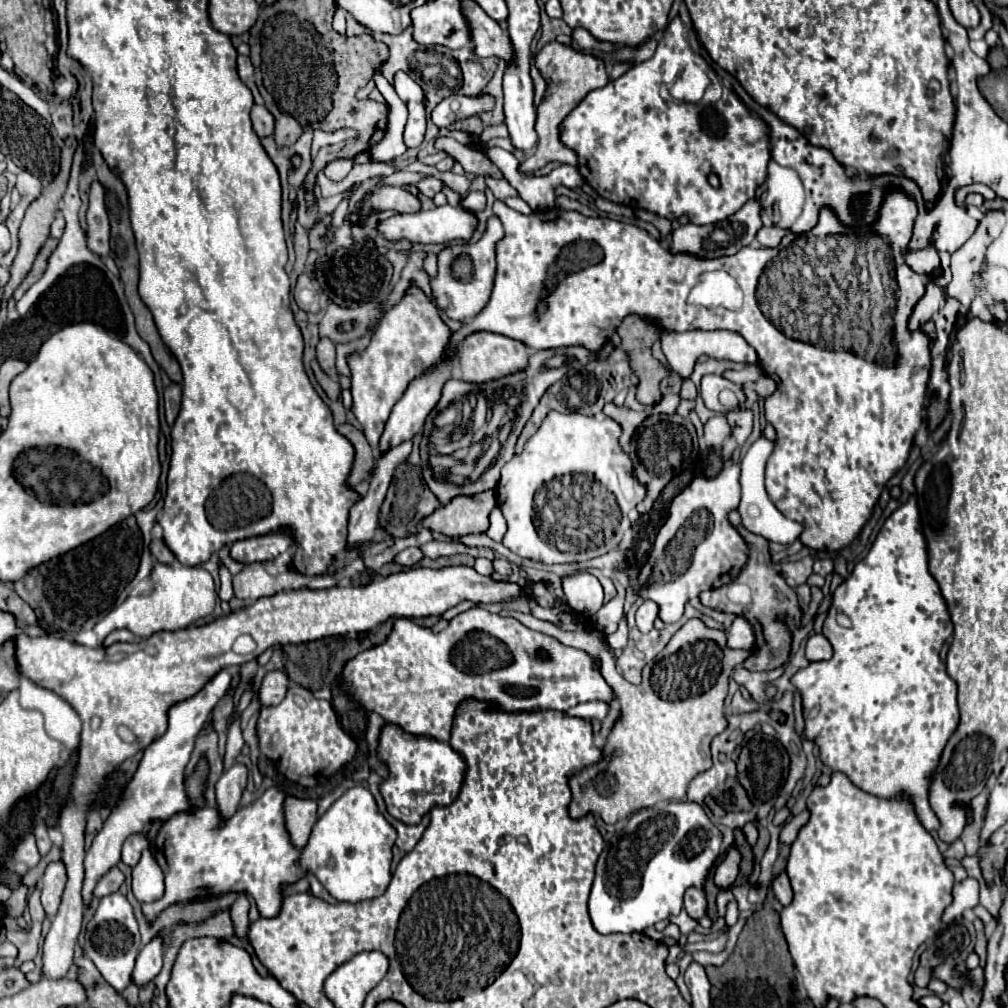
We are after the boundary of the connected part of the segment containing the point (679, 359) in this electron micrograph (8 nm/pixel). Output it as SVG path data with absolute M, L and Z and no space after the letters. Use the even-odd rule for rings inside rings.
M662 331L662 351L666 347L666 359L672 373L678 373L682 379L688 379L694 371L694 365L700 355L710 355L716 359L728 359L728 361L740 361L740 363L756 363L758 355L756 351L746 343L746 339L734 331Z

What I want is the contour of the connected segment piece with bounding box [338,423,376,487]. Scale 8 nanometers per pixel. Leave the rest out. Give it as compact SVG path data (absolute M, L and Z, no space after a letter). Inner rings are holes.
M344 423L344 425L338 427L338 433L344 435L344 437L354 445L354 449L356 449L354 465L352 465L350 475L348 475L348 481L346 481L350 487L354 487L354 485L358 485L360 481L364 481L364 479L372 473L374 463L376 463L376 461L374 461L374 453L372 453L372 449L370 449L364 433L358 431L356 427Z

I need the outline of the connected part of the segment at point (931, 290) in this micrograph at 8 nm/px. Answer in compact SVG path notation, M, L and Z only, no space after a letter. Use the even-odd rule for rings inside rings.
M932 281L926 283L926 293L924 297L914 305L912 309L912 315L908 319L908 329L914 331L914 329L920 329L926 321L932 319L932 315L940 309L940 303L944 299L944 289L934 285Z

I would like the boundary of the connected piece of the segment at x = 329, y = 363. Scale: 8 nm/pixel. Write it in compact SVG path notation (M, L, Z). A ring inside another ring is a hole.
M320 339L316 355L318 355L318 363L324 369L324 373L330 375L332 379L336 379L338 371L336 371L336 347L334 347L334 343L330 339Z

